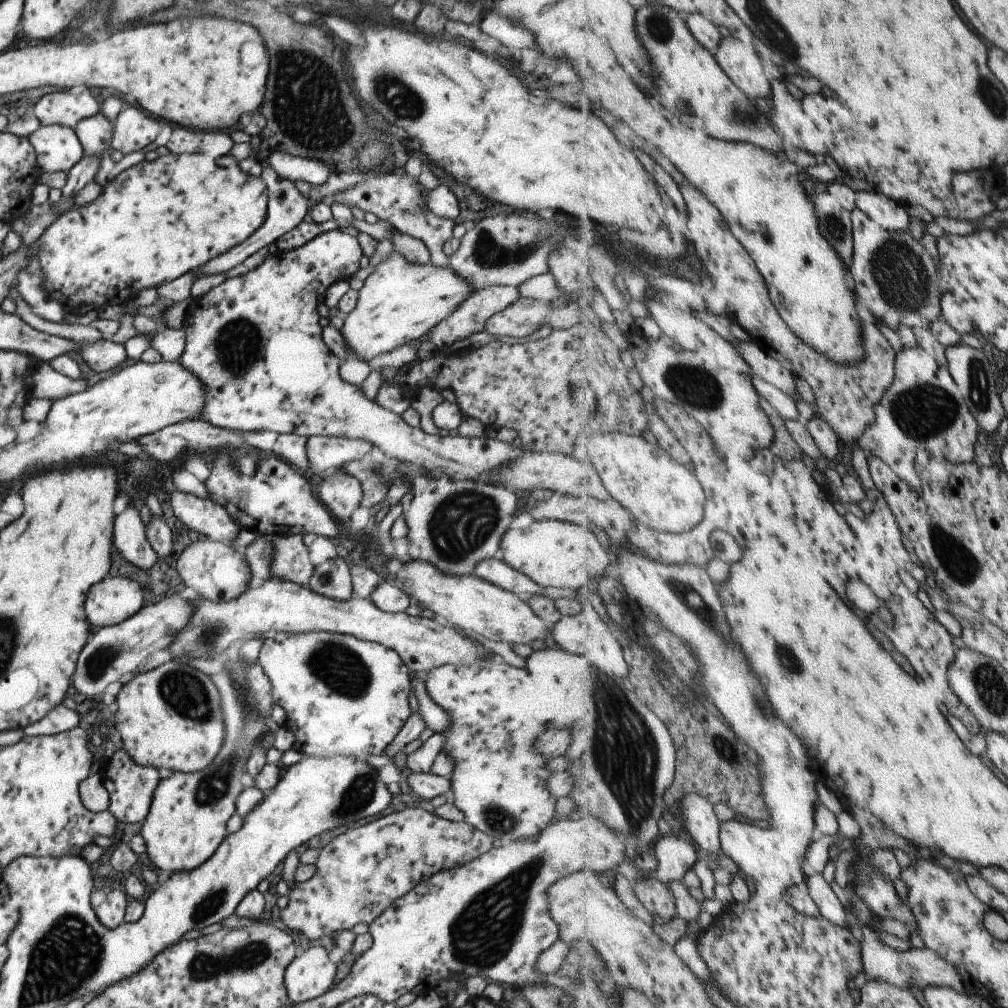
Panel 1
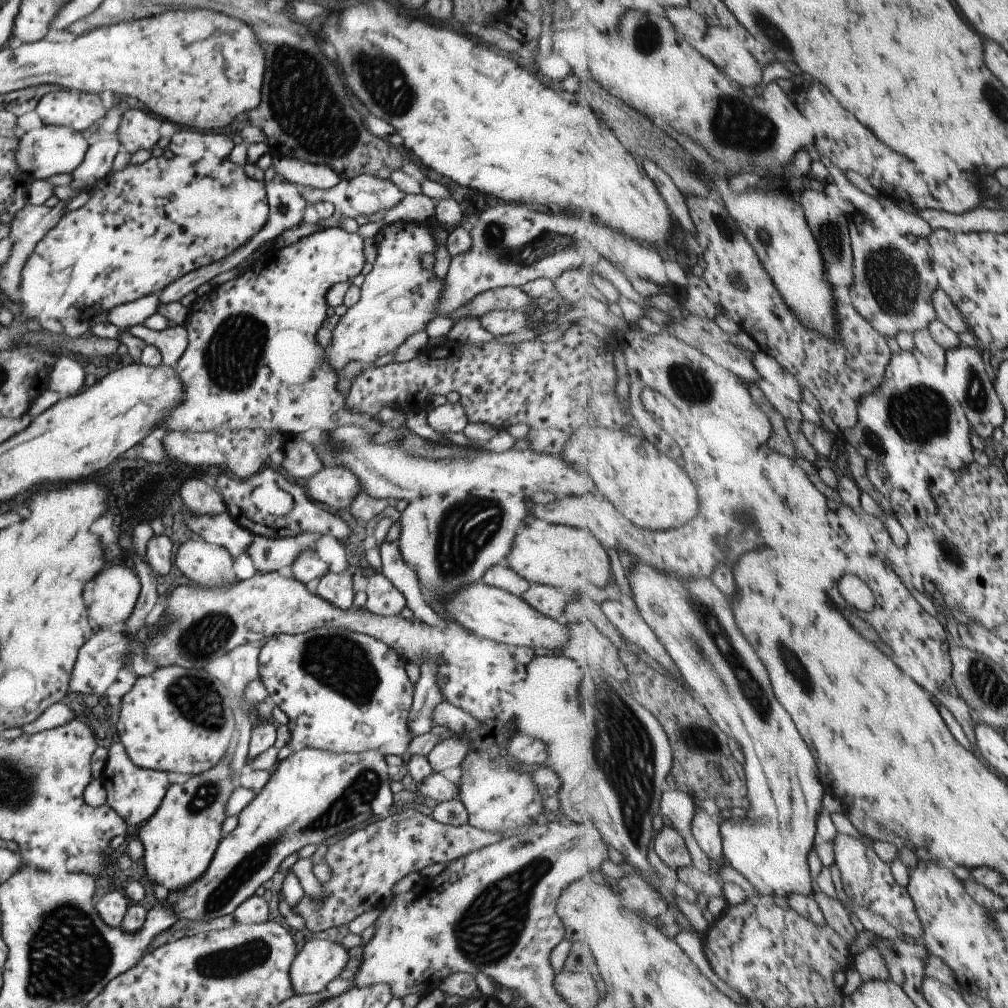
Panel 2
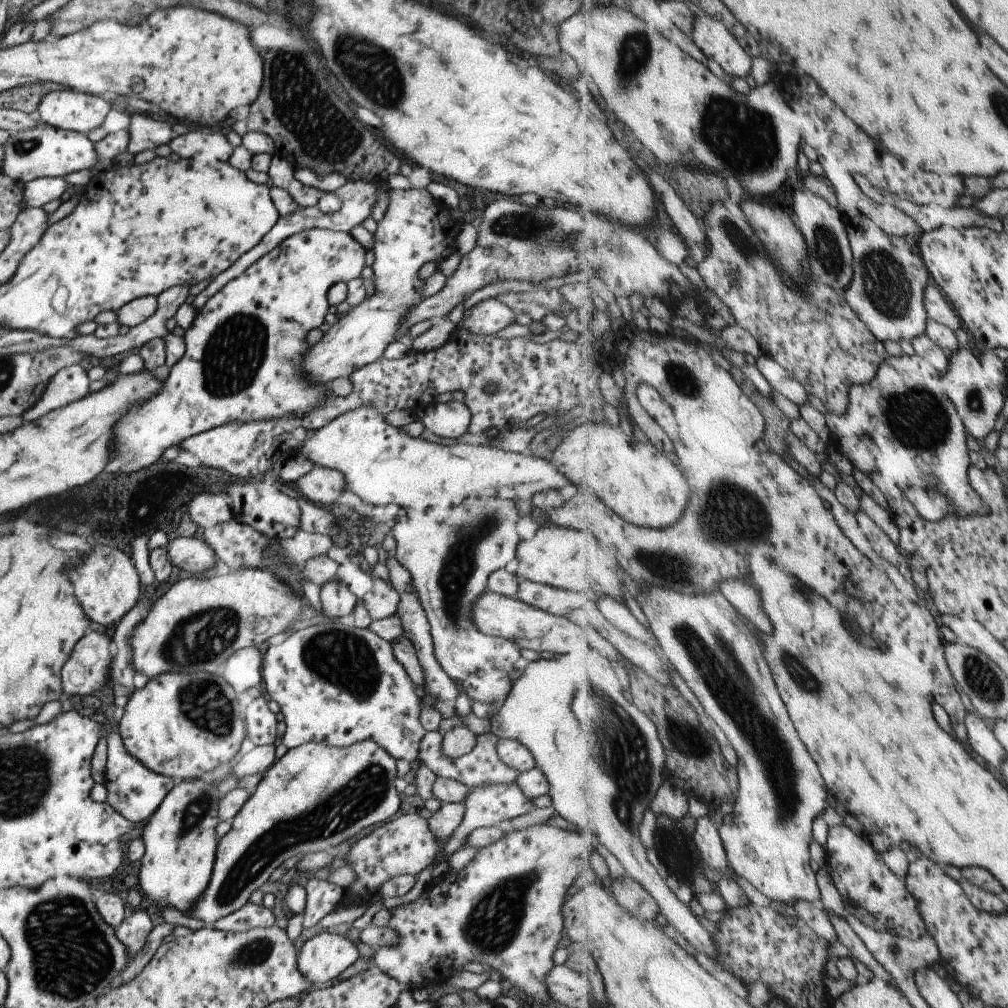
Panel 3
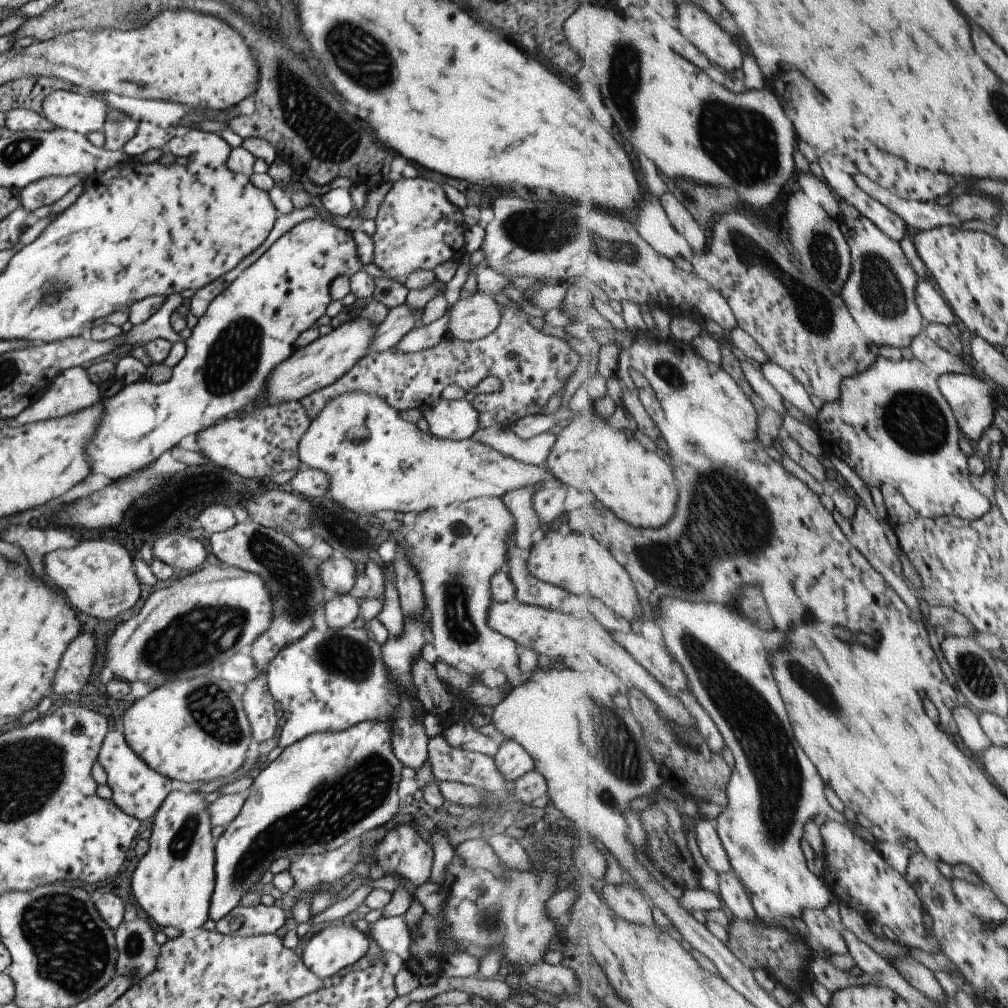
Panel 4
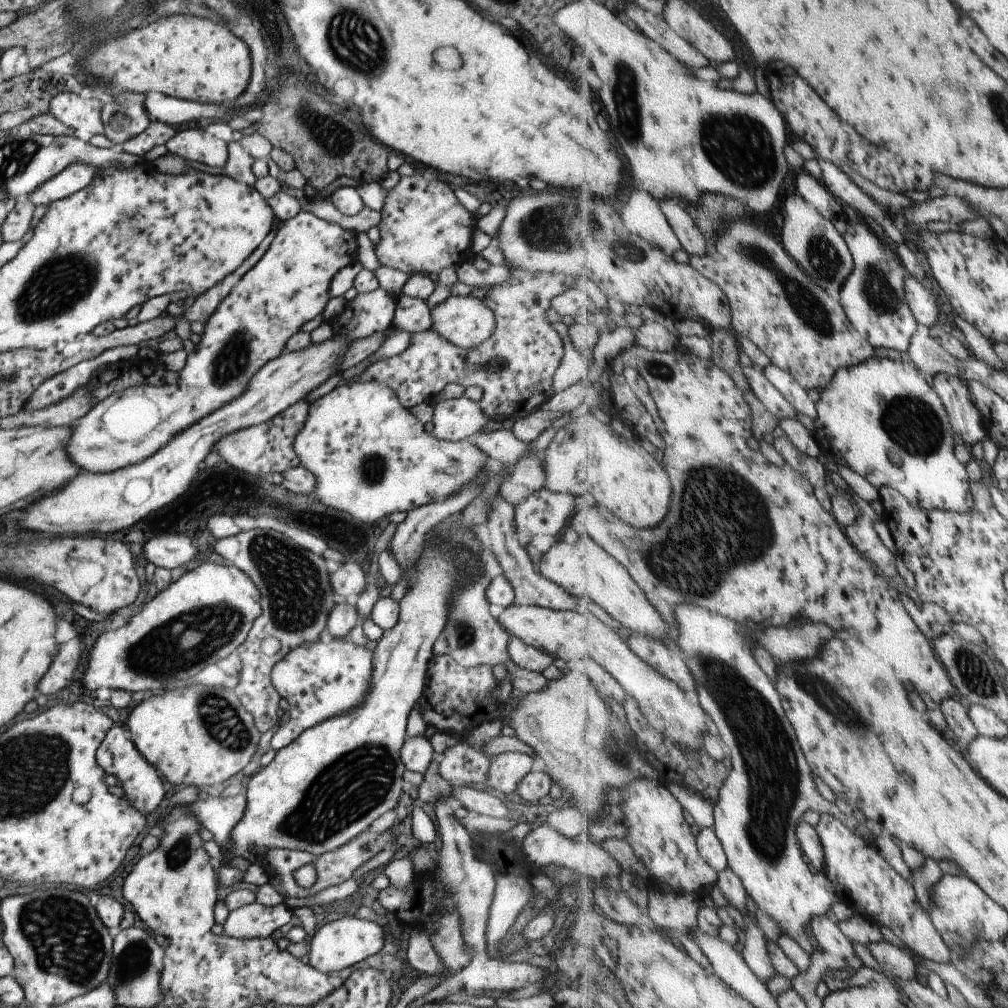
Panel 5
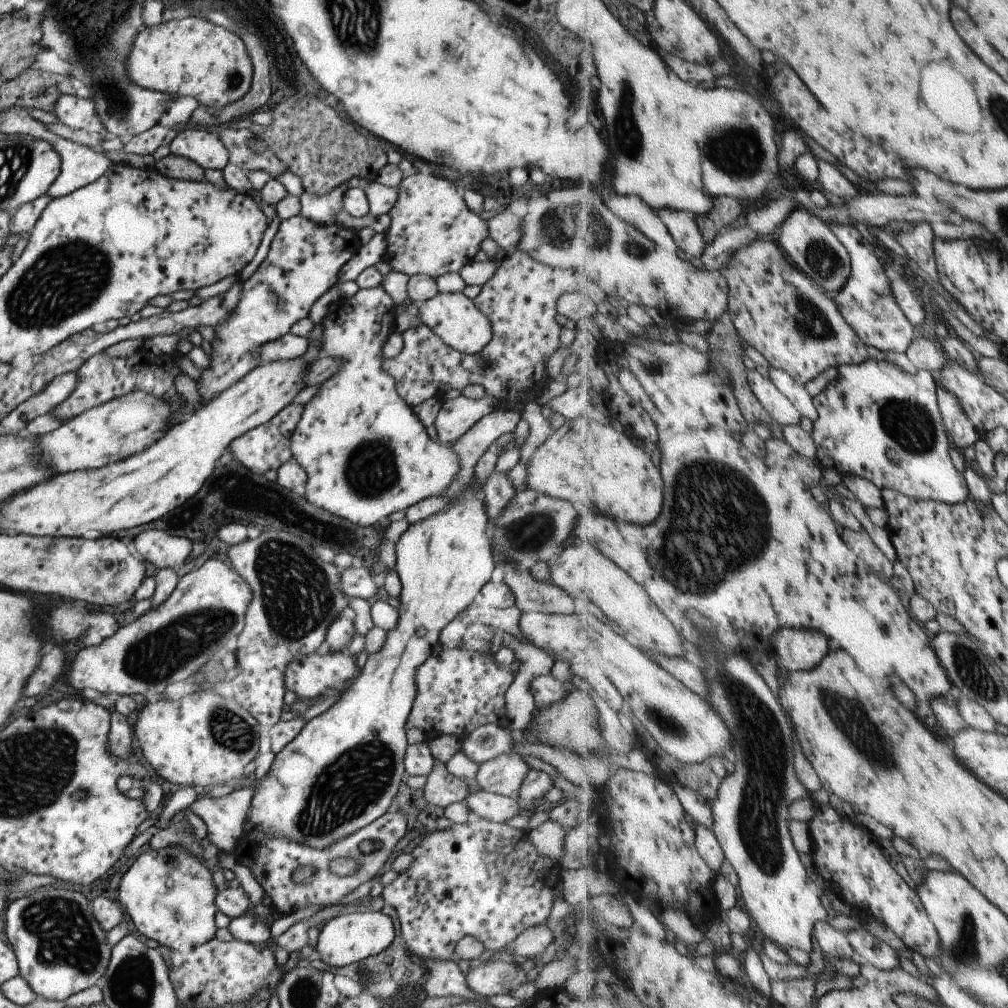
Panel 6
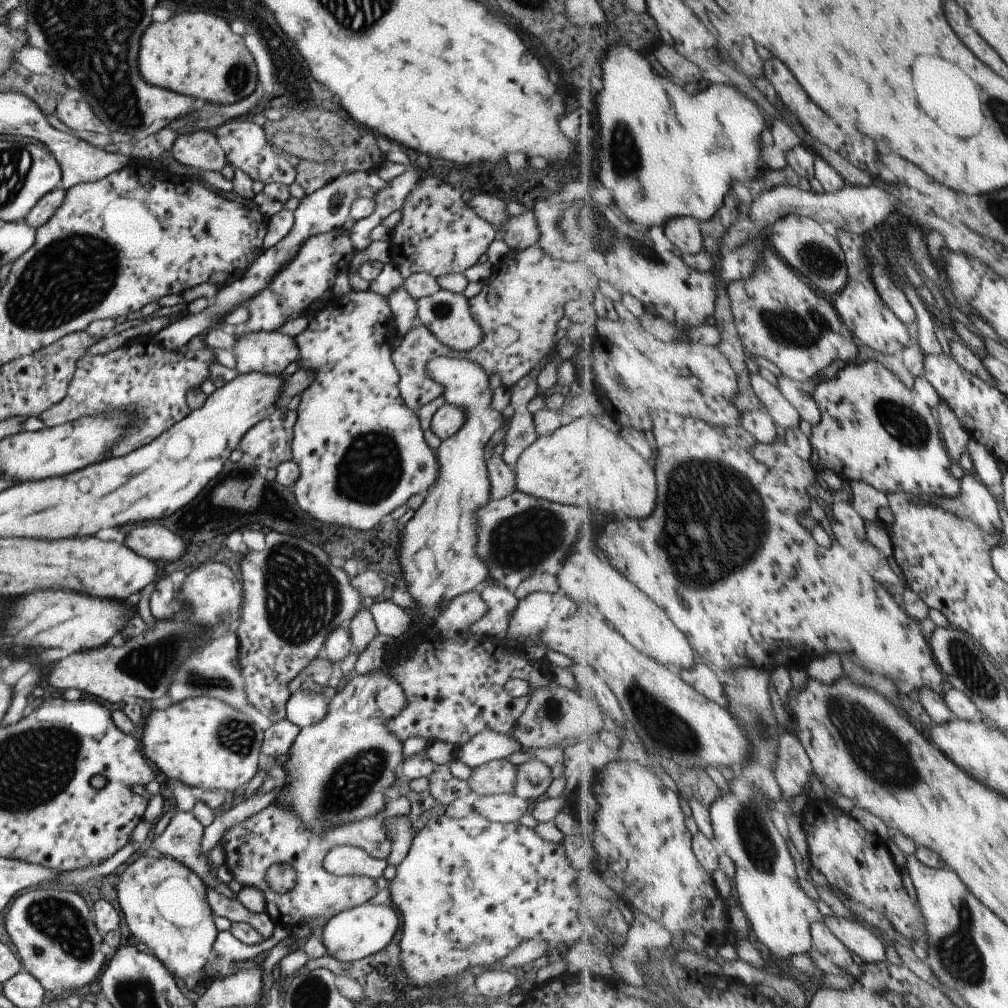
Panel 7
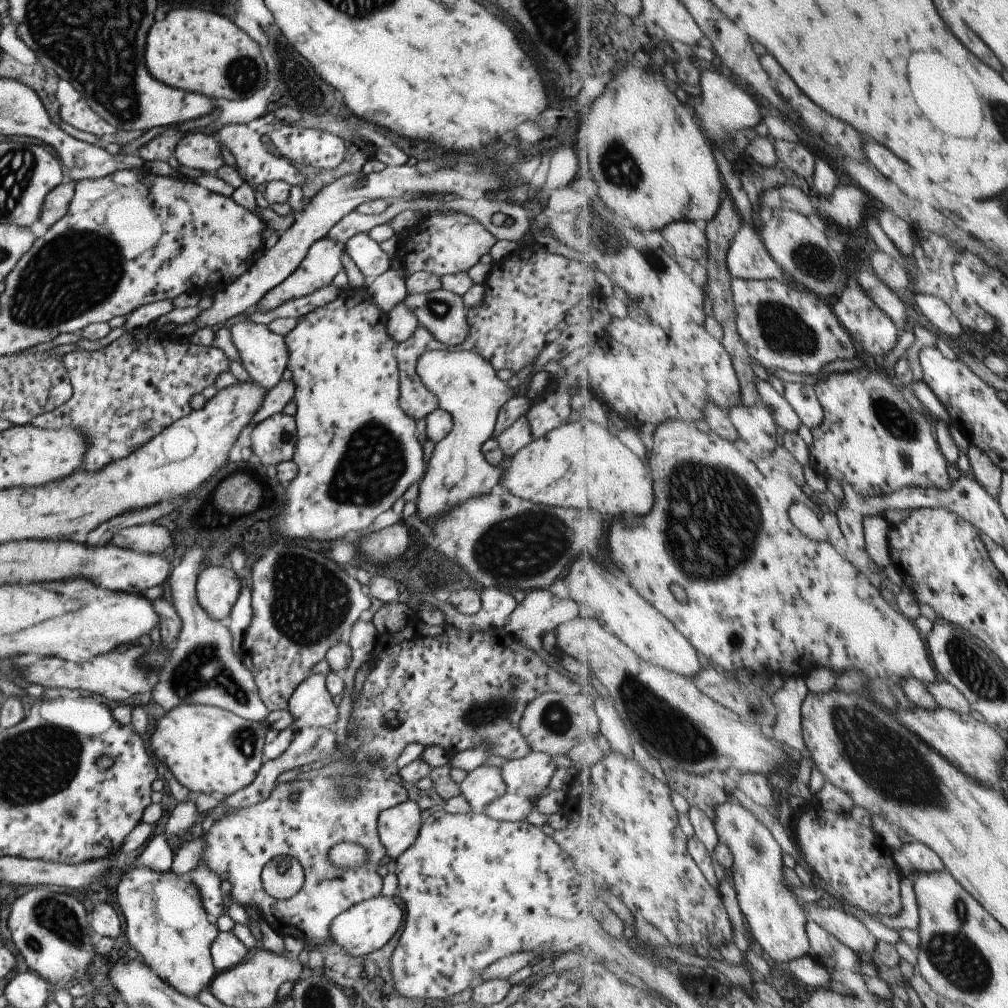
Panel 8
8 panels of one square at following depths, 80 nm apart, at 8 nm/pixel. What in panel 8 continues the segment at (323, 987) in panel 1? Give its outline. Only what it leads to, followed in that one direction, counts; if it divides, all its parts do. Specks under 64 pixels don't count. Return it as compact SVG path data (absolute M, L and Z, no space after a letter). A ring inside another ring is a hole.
M377 896L340 912L329 923L328 933L331 942L335 943L340 951L352 957L360 957L381 948L399 930L401 920L403 920L403 914L392 898Z

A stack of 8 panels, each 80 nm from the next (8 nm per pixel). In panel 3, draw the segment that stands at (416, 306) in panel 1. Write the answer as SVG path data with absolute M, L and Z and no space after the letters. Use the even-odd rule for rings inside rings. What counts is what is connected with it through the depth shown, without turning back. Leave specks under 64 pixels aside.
M425 189L389 190L386 212L383 218L377 222L375 232L372 233L374 260L371 266L373 278L371 282L374 291L370 295L367 291L366 296L368 297L354 307L350 307L343 317L331 325L317 344L309 347L302 363L302 371L306 377L316 383L325 383L326 386L329 386L335 378L348 377L350 372L356 368L381 357L387 344L395 341L396 330L404 320L408 309L424 299L422 295L424 280L419 274L423 263L425 261L438 262L442 258L447 258L451 253L455 254L455 239L463 222L451 219L448 210L449 208L434 201Z

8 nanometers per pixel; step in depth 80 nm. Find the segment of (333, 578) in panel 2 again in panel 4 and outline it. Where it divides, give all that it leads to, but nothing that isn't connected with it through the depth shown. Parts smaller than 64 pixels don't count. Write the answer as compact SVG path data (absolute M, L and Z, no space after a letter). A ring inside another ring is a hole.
M337 593L330 599L324 598L323 619L330 627L340 629L353 622L358 615L358 599L349 593Z

